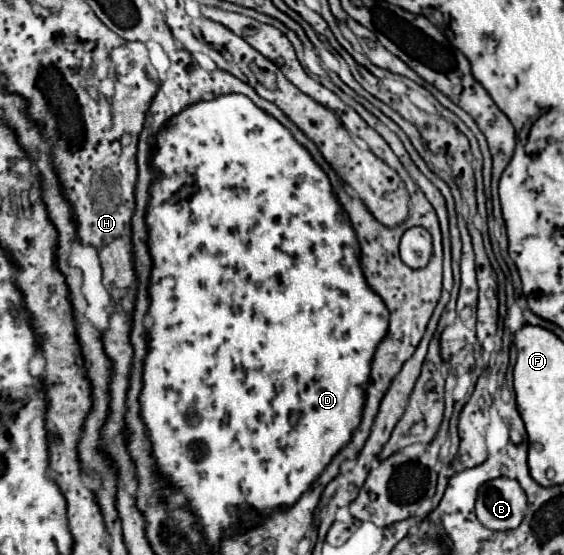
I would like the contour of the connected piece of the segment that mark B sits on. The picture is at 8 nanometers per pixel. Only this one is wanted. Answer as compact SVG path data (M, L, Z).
M495 478L479 488L475 514L489 530L513 530L527 510L527 496L517 480Z

